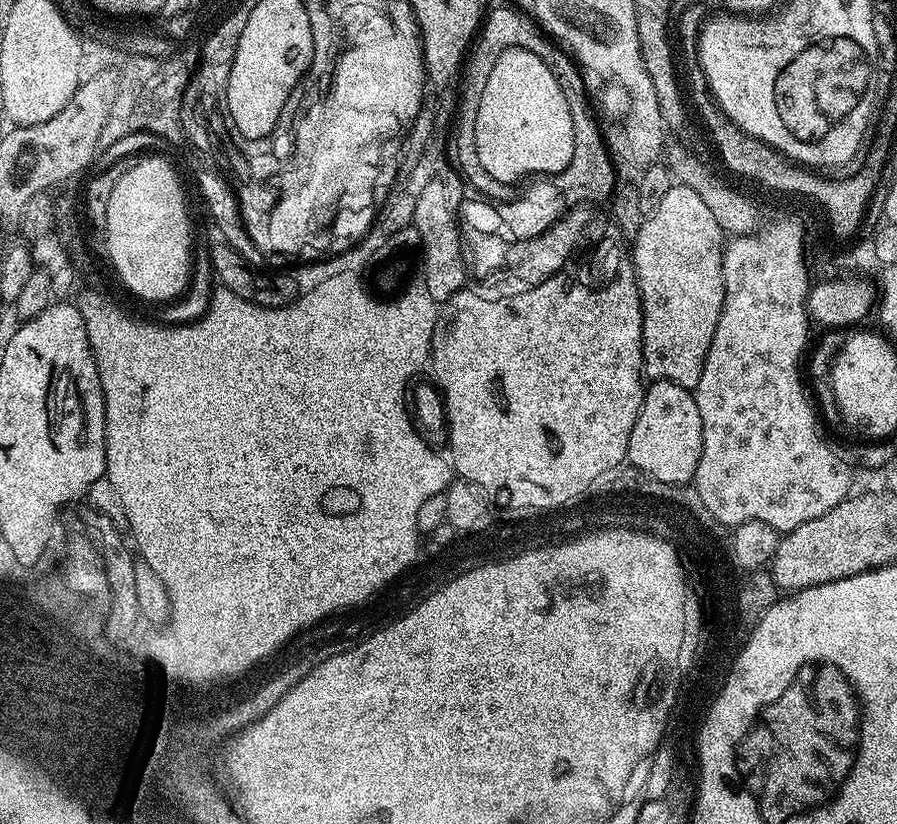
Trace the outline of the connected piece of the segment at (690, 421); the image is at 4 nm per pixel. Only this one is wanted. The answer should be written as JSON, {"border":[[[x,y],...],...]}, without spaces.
{"border":[[[665,380],[651,381],[644,389],[640,409],[640,422],[628,443],[627,463],[658,482],[691,485],[702,458],[702,414],[698,414],[693,389]]]}

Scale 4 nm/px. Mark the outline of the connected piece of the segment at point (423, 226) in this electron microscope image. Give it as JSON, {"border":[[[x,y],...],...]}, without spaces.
{"border":[[[451,167],[448,168],[431,173],[431,182],[416,197],[412,215],[412,224],[420,232],[424,252],[422,279],[426,282],[426,290],[430,290],[430,298],[438,302],[445,302],[454,293],[464,290],[470,277],[469,265],[462,251],[462,224],[457,216],[461,211],[461,201],[466,196],[466,188],[459,179],[452,180],[454,172]]]}

